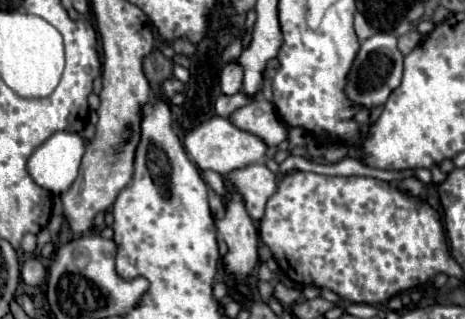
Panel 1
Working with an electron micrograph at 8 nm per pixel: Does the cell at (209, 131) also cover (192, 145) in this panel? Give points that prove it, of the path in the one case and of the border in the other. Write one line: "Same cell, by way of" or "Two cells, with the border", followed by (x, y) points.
Same cell, by way of (198, 133)

